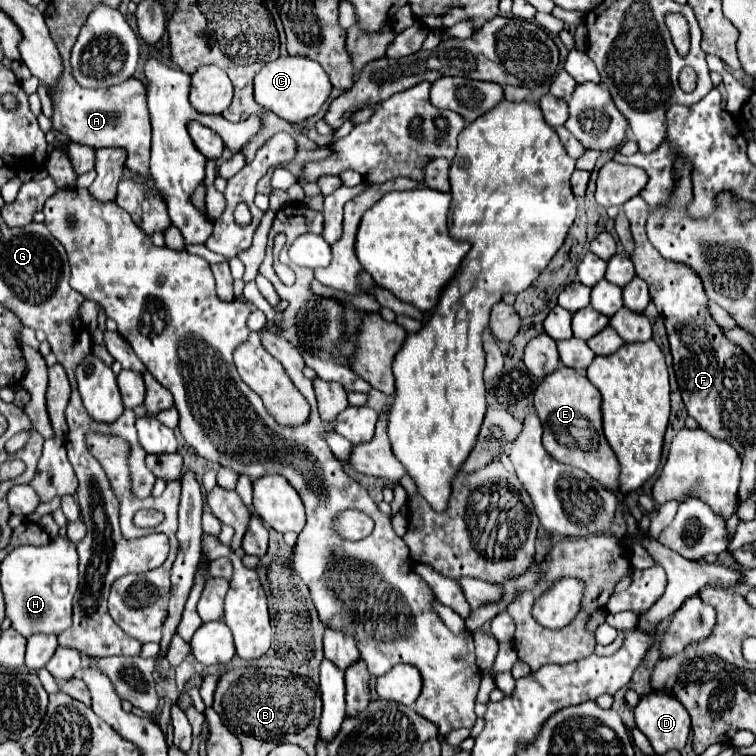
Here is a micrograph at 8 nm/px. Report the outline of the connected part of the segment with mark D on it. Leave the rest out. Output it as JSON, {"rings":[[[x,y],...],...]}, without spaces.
{"rings":[[[650,693],[644,695],[638,703],[638,707],[634,709],[636,715],[636,725],[638,729],[648,737],[652,749],[656,751],[656,755],[662,755],[670,749],[684,749],[684,745],[688,743],[688,735],[690,735],[690,715],[684,709],[684,705],[674,699],[672,695],[666,693]]]}

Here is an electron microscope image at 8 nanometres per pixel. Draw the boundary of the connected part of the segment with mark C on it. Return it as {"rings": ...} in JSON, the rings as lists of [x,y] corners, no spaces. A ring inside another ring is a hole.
{"rings":[[[278,57],[276,61],[266,63],[254,77],[254,97],[258,105],[274,111],[278,117],[290,123],[300,123],[316,115],[324,101],[330,97],[330,91],[332,83],[328,81],[324,69],[316,61],[306,57]]]}

